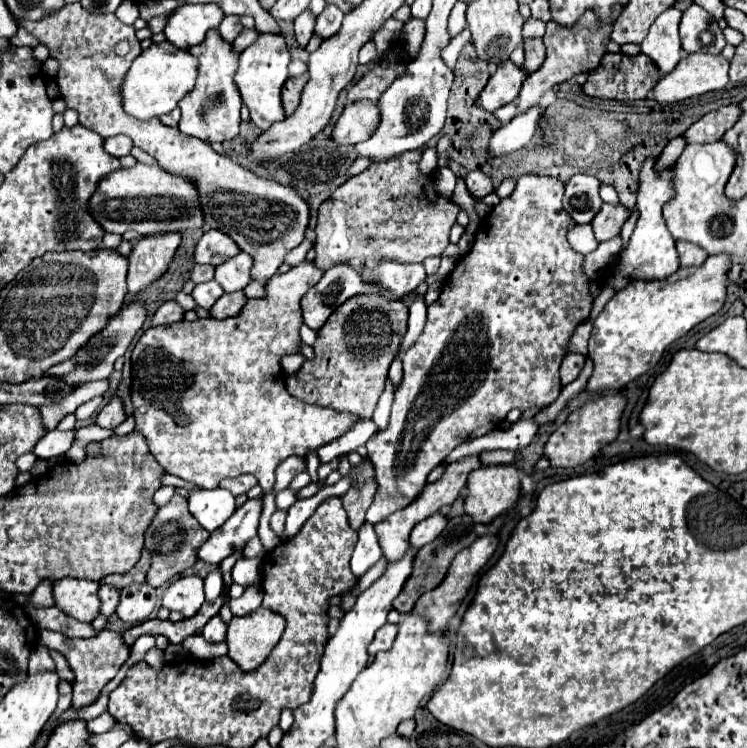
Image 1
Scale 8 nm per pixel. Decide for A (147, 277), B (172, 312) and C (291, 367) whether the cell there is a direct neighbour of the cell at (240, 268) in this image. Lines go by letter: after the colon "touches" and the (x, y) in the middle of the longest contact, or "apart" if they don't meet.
A: apart
B: apart
C: apart

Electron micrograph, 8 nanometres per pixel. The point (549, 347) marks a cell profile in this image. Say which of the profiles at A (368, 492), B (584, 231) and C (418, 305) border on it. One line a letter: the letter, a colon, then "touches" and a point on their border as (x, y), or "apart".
A: touches (372, 498)
B: touches (569, 243)
C: touches (421, 331)

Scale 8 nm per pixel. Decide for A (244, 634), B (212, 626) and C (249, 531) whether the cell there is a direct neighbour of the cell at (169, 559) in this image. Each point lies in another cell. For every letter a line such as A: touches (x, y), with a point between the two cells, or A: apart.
A: apart
B: apart
C: touches (201, 545)

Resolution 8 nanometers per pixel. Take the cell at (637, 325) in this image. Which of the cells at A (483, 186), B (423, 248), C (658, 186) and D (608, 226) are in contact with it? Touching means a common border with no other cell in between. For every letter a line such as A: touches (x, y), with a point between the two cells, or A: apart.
A: apart
B: apart
C: touches (648, 280)
D: apart

